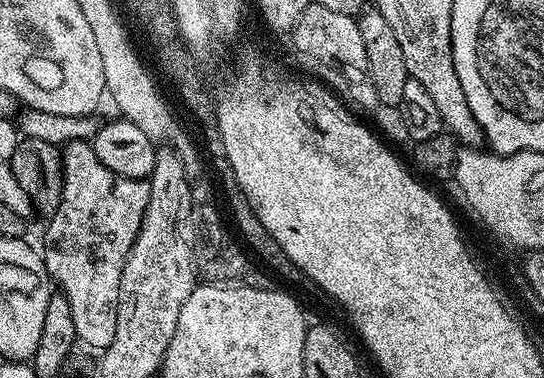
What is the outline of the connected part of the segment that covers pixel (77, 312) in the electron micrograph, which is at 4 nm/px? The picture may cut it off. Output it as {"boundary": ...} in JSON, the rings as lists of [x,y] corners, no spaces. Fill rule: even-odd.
{"boundary":[[[89,142],[65,144],[62,200],[49,216],[46,244],[41,244],[40,250],[51,280],[72,309],[72,325],[76,325],[79,340],[90,347],[105,349],[115,336],[121,271],[140,233],[148,199],[147,180],[120,177],[104,169]]]}

